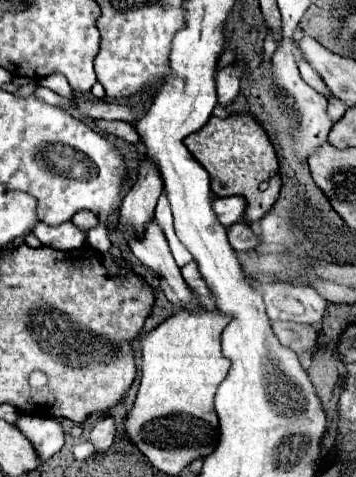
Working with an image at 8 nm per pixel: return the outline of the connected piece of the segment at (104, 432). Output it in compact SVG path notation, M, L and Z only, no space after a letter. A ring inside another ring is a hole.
M108 416L108 418L104 418L102 422L98 422L92 428L92 432L88 434L88 442L94 446L96 452L102 452L102 450L106 450L114 442L114 434L116 434L114 420Z

